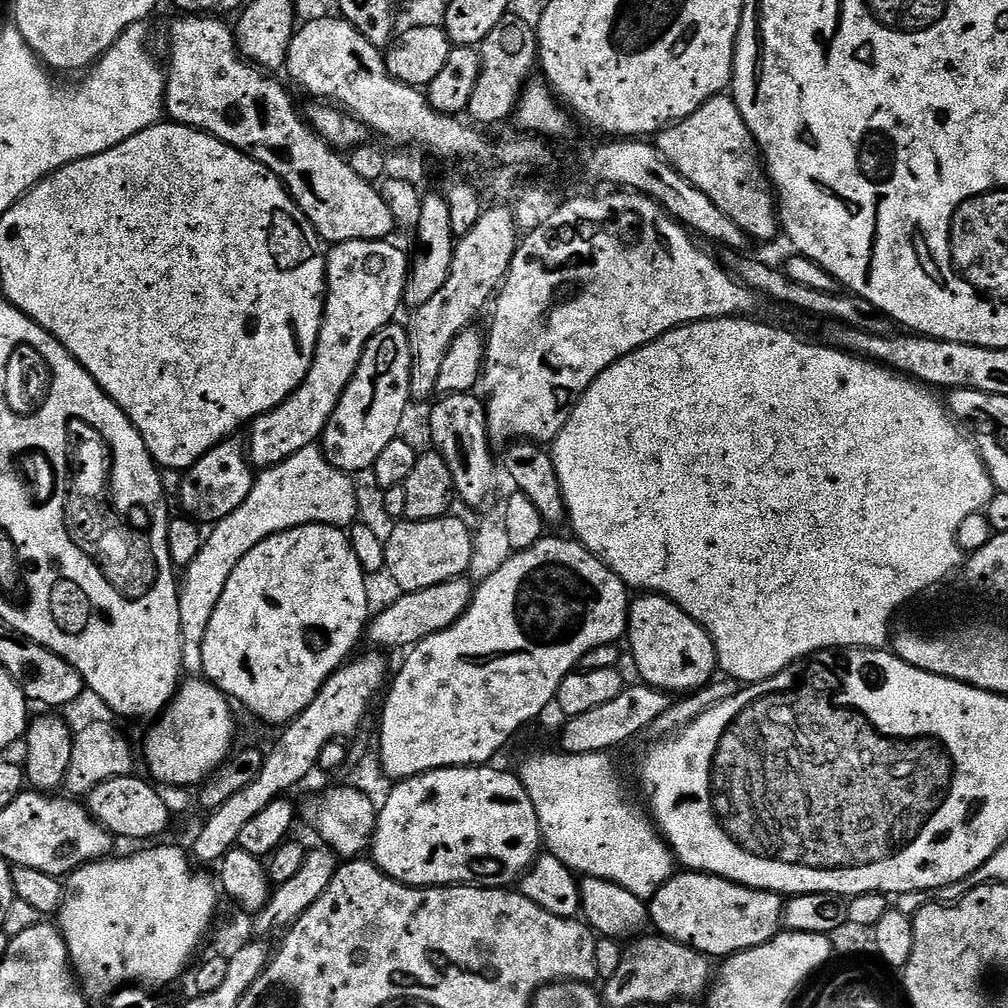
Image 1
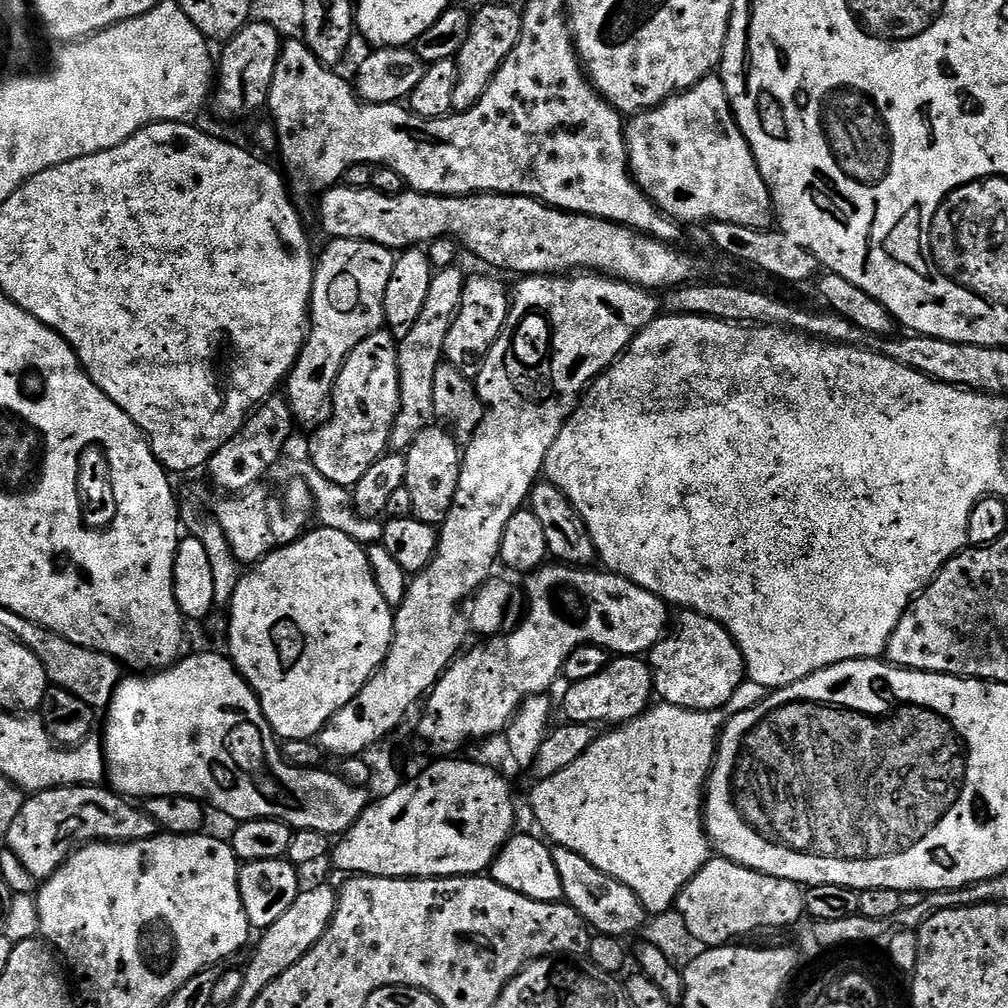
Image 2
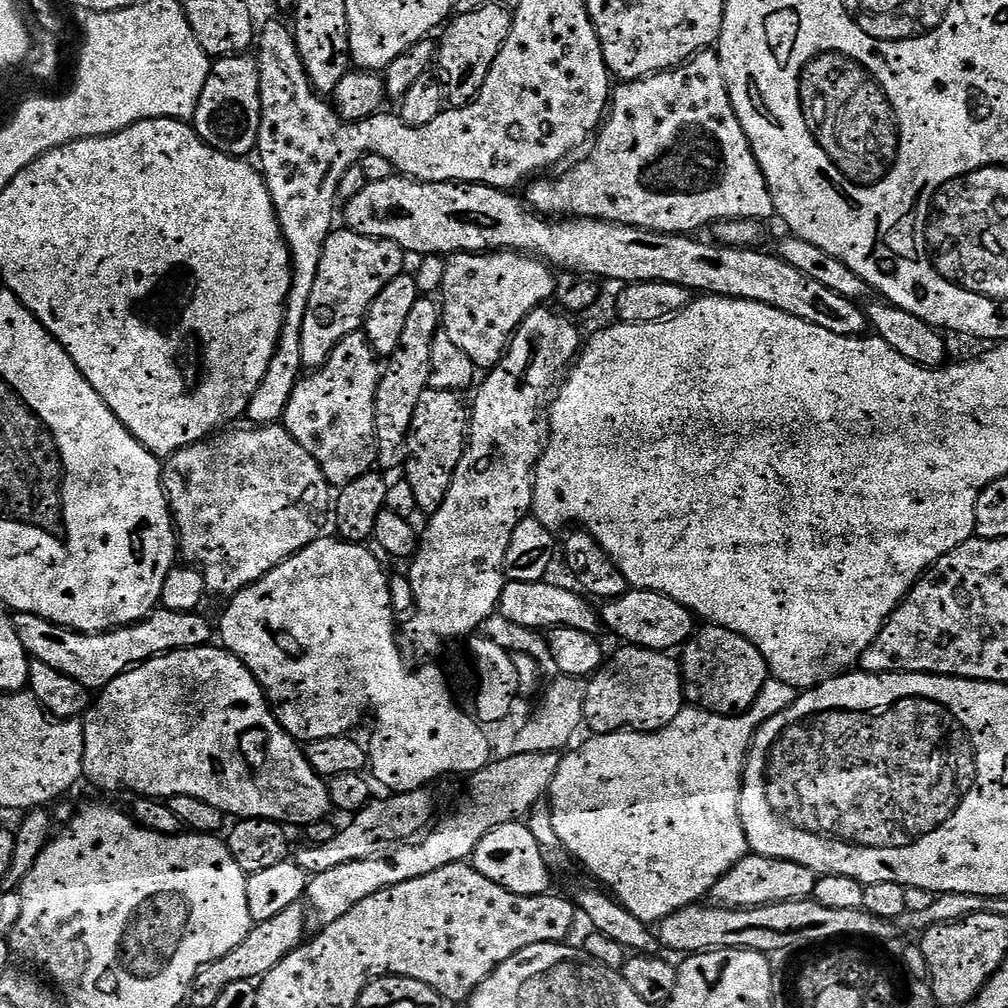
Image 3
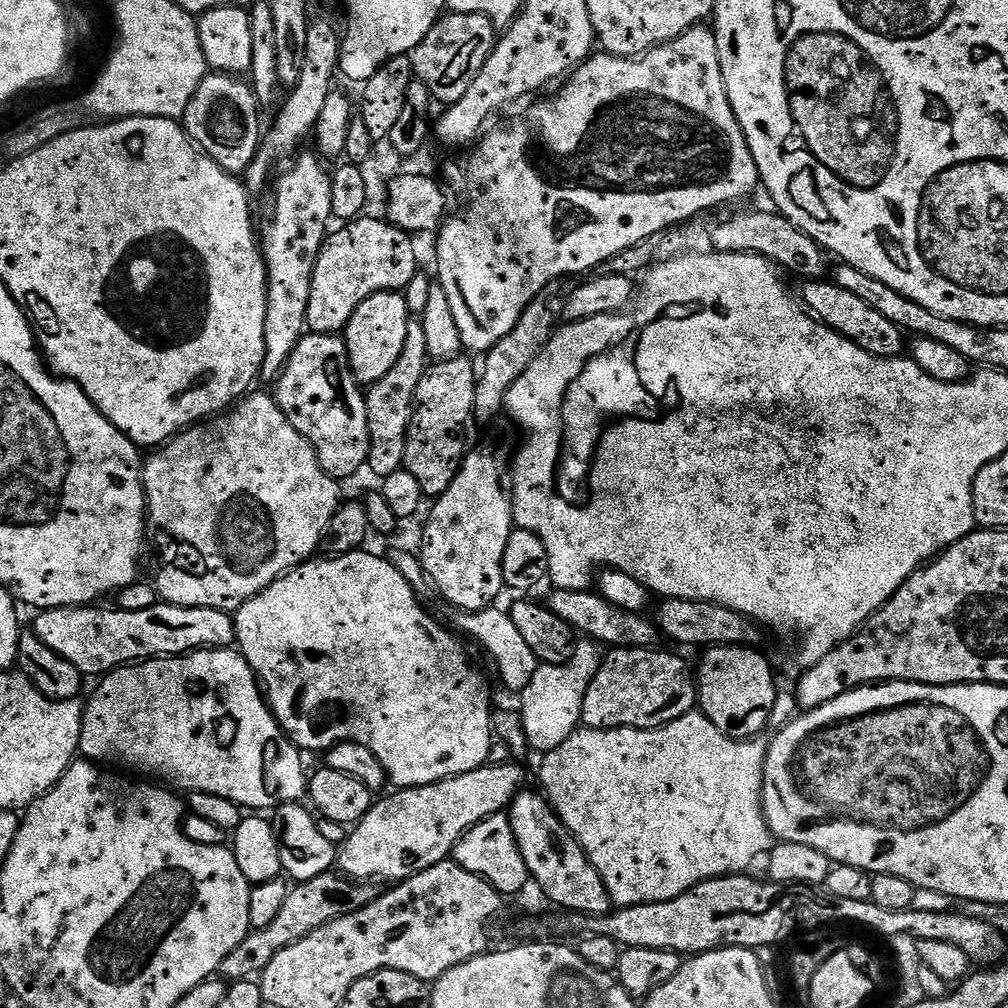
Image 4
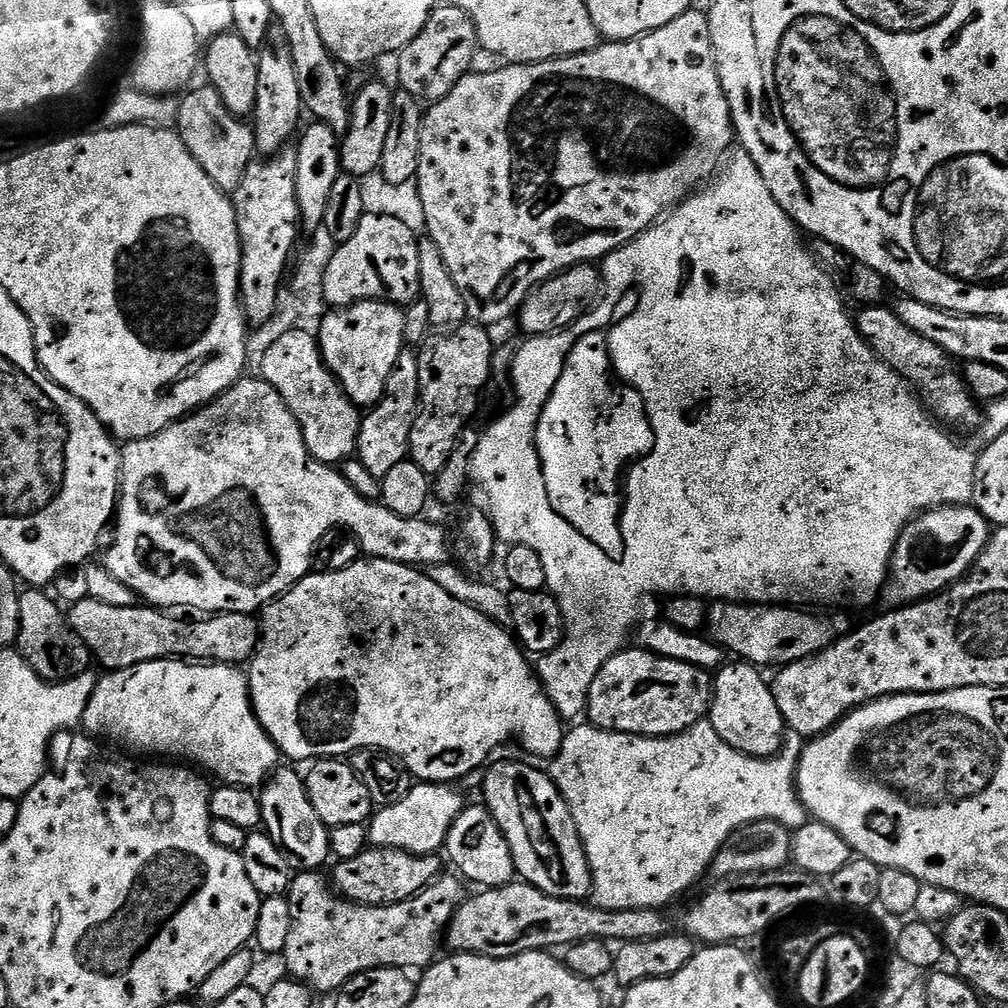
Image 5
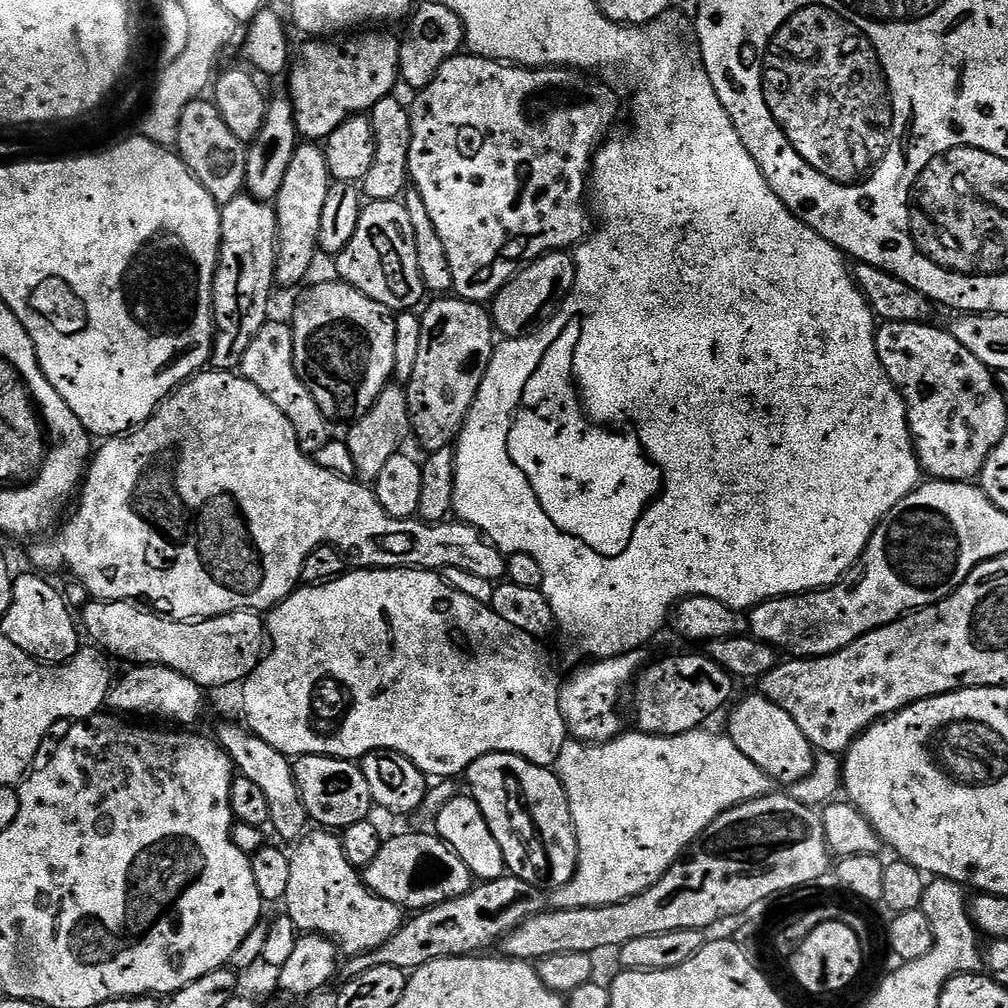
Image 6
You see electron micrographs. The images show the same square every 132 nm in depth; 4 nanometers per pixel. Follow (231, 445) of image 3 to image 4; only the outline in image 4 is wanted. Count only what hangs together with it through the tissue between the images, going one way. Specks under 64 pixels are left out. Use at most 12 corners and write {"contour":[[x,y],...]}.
{"contour":[[275,395],[143,461],[166,604],[232,614],[342,503]]}

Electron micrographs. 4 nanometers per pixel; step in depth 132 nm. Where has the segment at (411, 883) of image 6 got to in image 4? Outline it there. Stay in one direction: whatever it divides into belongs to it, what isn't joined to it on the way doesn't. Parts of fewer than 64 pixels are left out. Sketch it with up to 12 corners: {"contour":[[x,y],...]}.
{"contour":[[336,870],[293,883],[266,928],[220,964],[251,981],[274,954],[371,904],[371,883]]}

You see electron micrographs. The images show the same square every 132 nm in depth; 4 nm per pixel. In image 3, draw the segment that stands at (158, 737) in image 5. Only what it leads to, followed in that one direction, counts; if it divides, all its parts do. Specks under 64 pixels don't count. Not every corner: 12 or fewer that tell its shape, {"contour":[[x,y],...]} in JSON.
{"contour":[[223,646],[129,668],[84,776],[307,826],[325,777]]}

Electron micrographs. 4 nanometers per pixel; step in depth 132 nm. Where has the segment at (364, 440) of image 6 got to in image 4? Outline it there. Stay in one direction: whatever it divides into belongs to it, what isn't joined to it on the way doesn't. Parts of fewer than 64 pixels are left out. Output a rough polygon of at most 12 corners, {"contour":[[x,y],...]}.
{"contour":[[409,319],[398,362],[366,392],[377,478],[403,469],[426,333]]}

